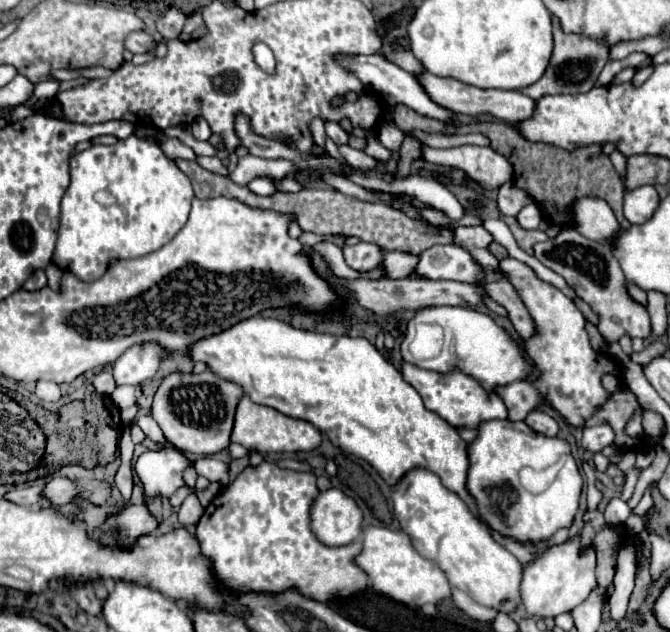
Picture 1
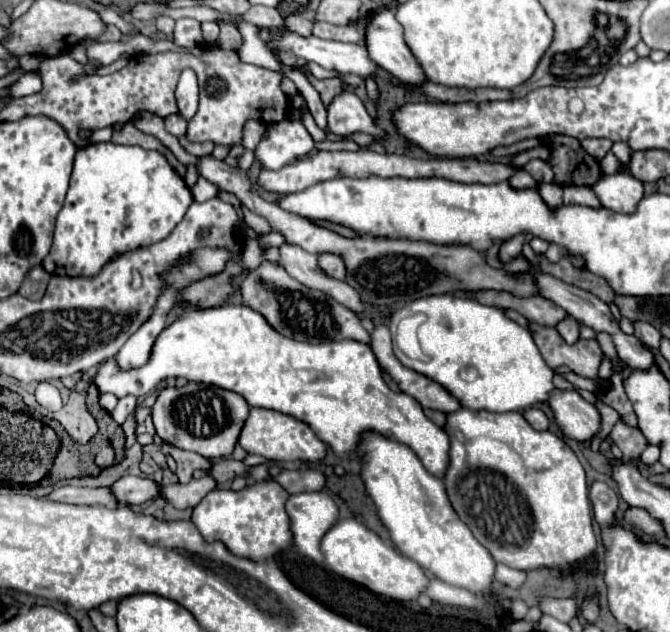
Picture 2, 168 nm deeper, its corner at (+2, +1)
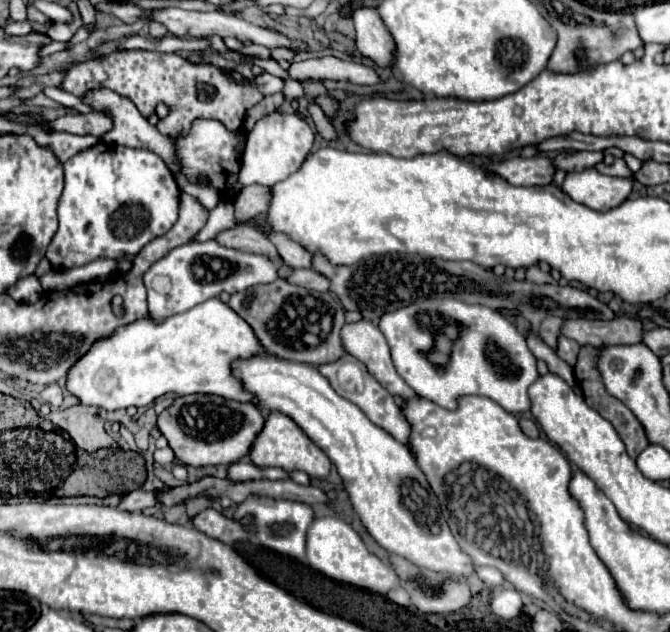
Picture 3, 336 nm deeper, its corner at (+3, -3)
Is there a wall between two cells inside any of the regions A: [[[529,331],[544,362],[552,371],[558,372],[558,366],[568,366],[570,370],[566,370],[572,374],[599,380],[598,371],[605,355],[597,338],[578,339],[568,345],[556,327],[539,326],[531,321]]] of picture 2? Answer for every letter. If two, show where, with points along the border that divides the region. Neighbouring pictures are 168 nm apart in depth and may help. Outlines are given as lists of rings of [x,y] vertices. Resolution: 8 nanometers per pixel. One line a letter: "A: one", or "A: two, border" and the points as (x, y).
A: one

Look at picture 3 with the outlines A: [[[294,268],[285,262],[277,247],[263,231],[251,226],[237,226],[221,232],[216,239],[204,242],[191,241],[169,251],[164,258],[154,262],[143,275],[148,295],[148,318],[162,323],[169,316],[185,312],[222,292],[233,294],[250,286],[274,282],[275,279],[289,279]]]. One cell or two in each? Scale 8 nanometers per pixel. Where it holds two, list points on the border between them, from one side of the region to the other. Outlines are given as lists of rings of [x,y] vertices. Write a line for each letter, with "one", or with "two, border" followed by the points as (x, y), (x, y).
A: two, border (215, 239), (228, 247), (265, 255), (277, 266), (278, 276)

